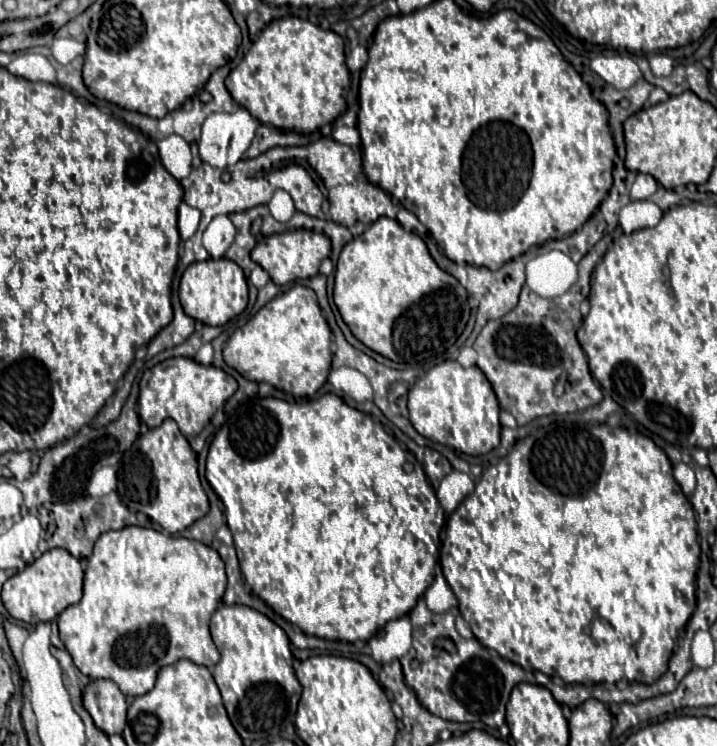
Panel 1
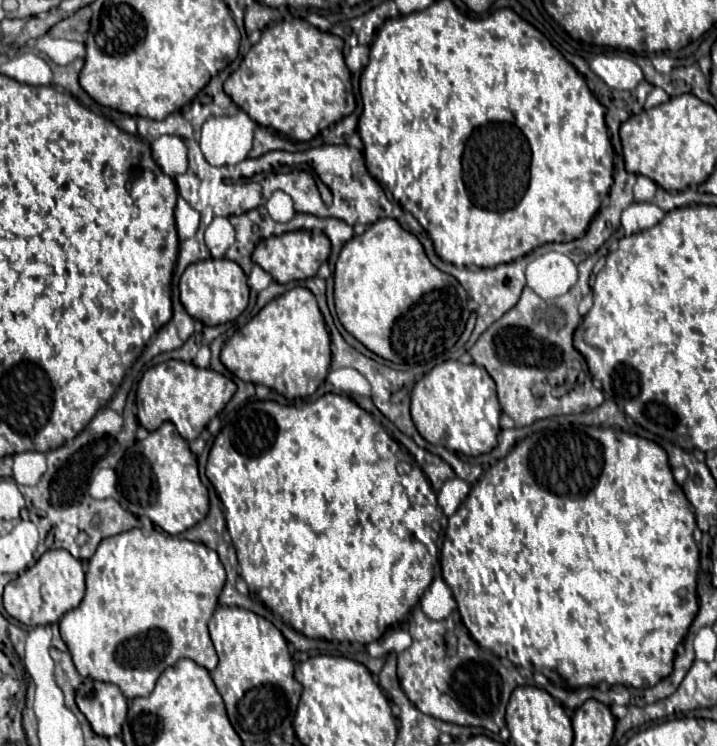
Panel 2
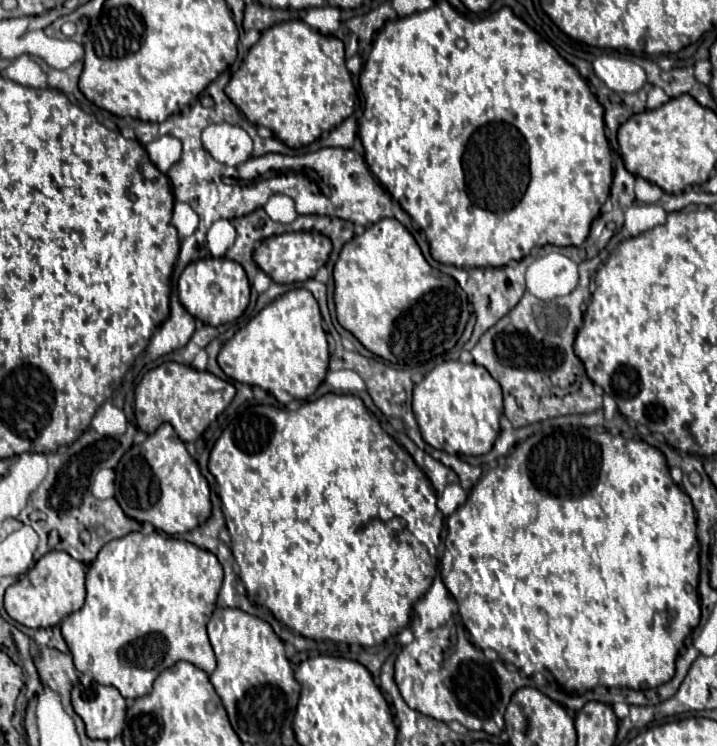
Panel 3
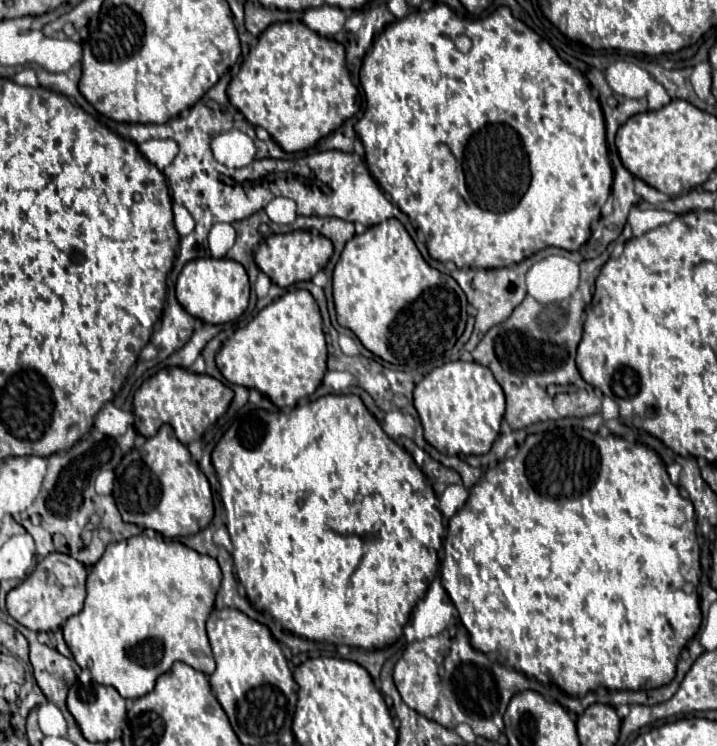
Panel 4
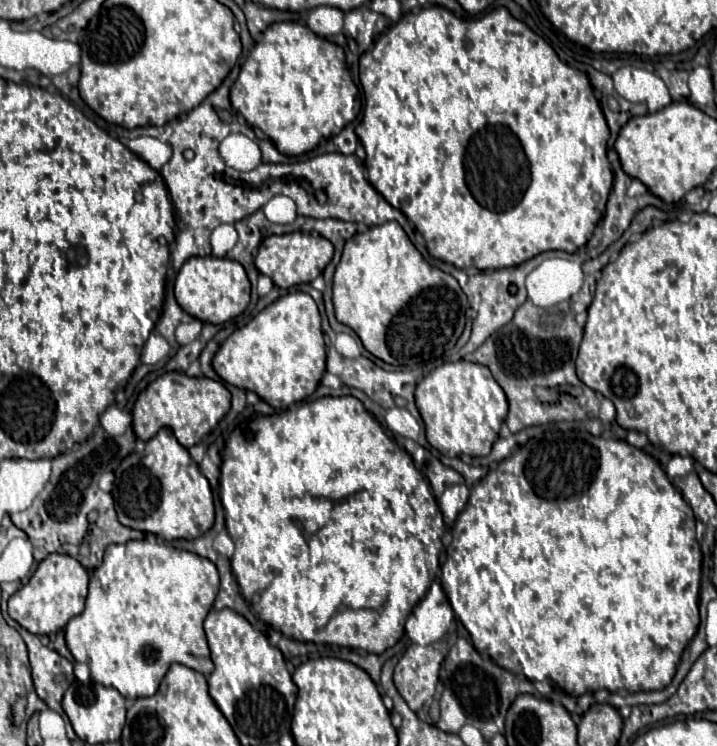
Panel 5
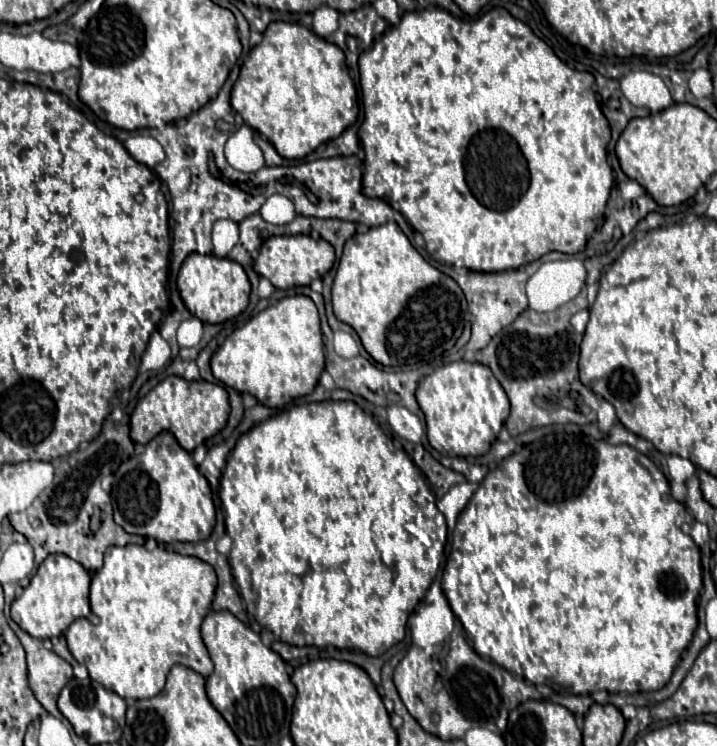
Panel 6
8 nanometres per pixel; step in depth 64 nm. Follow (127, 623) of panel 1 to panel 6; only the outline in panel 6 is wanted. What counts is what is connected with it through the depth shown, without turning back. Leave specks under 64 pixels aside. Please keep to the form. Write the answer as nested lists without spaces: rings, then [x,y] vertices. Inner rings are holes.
[[[140,544],[112,546],[104,552],[104,566],[94,572],[90,584],[90,610],[98,618],[98,624],[92,624],[88,618],[74,620],[66,630],[68,648],[72,656],[88,668],[92,680],[114,690],[122,698],[156,696],[164,688],[168,670],[174,664],[184,664],[206,678],[212,674],[214,666],[202,642],[200,624],[210,610],[214,592],[216,572],[212,572],[210,564],[194,556],[168,552],[164,546],[156,546],[154,550]]]

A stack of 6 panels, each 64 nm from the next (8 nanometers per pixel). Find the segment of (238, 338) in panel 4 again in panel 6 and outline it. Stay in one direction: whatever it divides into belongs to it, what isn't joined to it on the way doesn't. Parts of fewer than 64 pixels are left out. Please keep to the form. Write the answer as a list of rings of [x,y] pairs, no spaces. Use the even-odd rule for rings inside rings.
[[[286,296],[234,330],[212,356],[216,380],[258,398],[268,408],[280,408],[300,396],[312,394],[324,370],[324,344],[320,318],[308,296]]]

